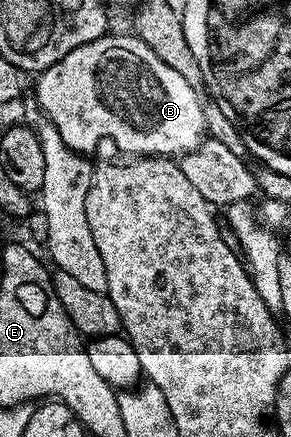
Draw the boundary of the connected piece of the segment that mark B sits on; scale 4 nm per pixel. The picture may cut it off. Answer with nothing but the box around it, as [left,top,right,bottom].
[36,34,207,158]

